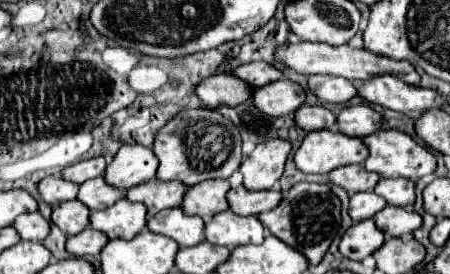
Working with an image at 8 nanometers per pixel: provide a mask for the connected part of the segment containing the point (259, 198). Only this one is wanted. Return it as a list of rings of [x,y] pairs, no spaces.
[[[244,186],[232,188],[228,192],[228,204],[230,210],[240,216],[258,216],[260,212],[272,210],[280,204],[282,192],[266,190],[266,192],[250,192]]]

